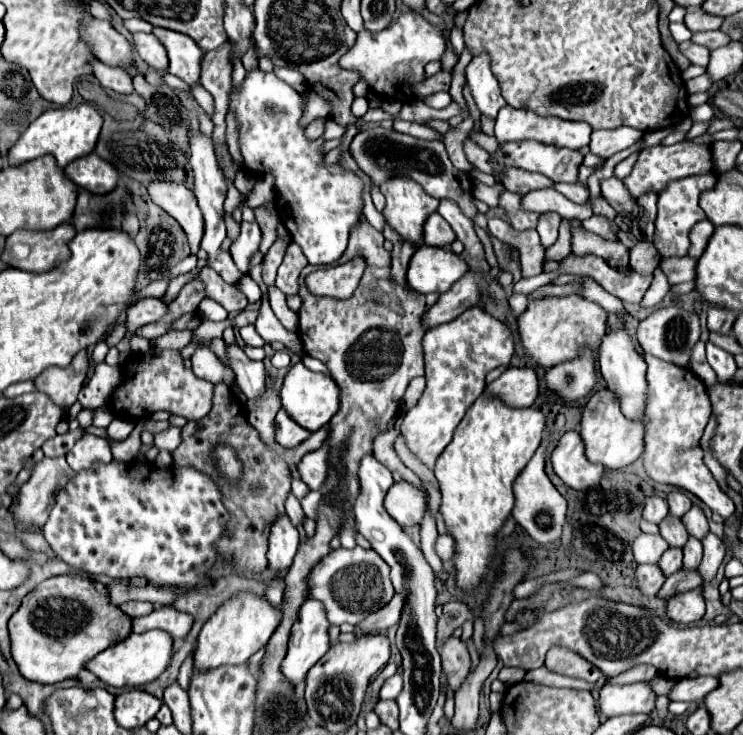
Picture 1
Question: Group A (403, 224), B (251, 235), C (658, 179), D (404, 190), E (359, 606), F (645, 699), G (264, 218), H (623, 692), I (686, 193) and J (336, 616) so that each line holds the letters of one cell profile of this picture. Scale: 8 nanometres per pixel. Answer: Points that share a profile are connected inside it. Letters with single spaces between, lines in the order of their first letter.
A D
B
C
E J
F H
G
I

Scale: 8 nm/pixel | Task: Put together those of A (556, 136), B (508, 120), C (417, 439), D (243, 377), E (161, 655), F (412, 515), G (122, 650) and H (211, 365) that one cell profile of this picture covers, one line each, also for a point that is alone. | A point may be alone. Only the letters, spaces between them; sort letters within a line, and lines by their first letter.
A B
C
D
E G
F
H

